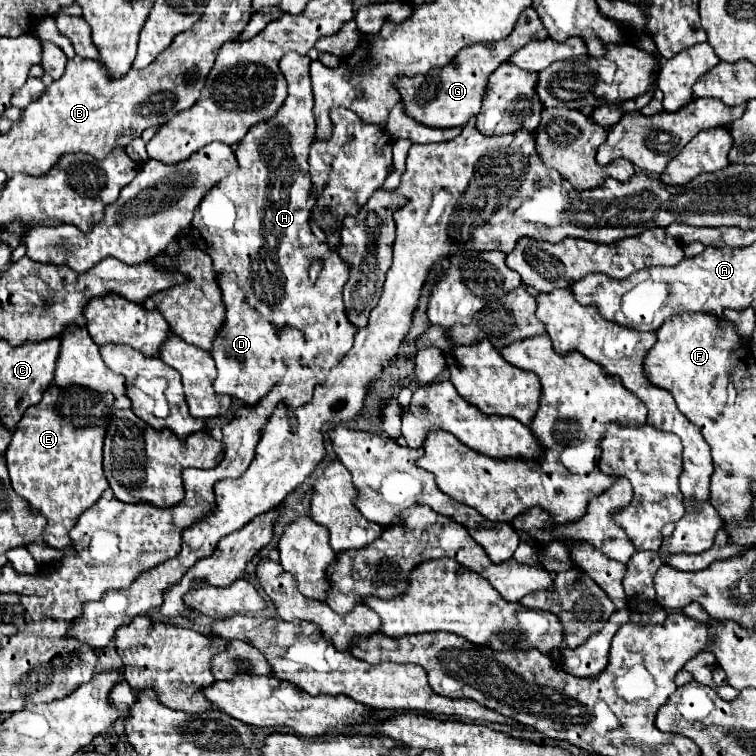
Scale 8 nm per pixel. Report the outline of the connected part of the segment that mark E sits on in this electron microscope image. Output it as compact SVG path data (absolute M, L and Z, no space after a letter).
M50 386L44 392L44 398L36 404L30 406L22 420L18 422L12 442L4 454L12 488L16 490L18 496L22 496L28 502L28 508L32 514L42 514L48 520L48 526L44 528L44 542L50 548L64 550L70 546L68 532L76 524L78 516L88 510L108 488L108 480L102 470L102 444L104 444L104 434L106 434L106 422L108 416L112 416L114 408L114 396L112 394L98 394L90 388L82 386Z

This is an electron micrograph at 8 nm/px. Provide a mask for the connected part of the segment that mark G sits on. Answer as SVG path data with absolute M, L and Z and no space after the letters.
M526 8L520 14L520 20L516 22L516 28L510 36L504 40L492 42L492 44L474 44L472 48L464 48L452 64L444 68L432 68L432 72L424 76L416 76L416 80L396 80L396 88L400 92L400 104L404 106L406 116L412 120L430 126L430 128L452 128L452 126L464 126L476 112L480 110L484 84L488 82L488 76L516 52L516 48L522 48L530 40L544 40L548 38L546 28L536 14L534 8Z

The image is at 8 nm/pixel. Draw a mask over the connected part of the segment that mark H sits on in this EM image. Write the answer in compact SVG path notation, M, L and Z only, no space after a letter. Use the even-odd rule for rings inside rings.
M288 52L280 60L280 72L288 82L288 98L284 106L276 112L274 118L260 122L250 128L250 132L240 140L234 154L238 156L238 170L220 180L200 202L192 220L192 236L196 238L196 246L206 252L216 272L228 274L234 272L238 276L238 284L244 290L248 304L268 322L272 322L278 330L294 328L300 330L306 338L306 352L302 358L302 366L314 376L318 384L324 384L332 364L344 356L352 344L356 334L356 326L348 320L342 302L342 290L350 276L350 266L340 258L338 250L330 248L328 242L320 240L310 230L310 176L308 176L308 150L312 140L312 132L316 130L316 120L312 114L314 94L310 86L308 66L310 58L298 52ZM314 260L322 262L322 272L318 280L312 284L308 278L308 268Z

